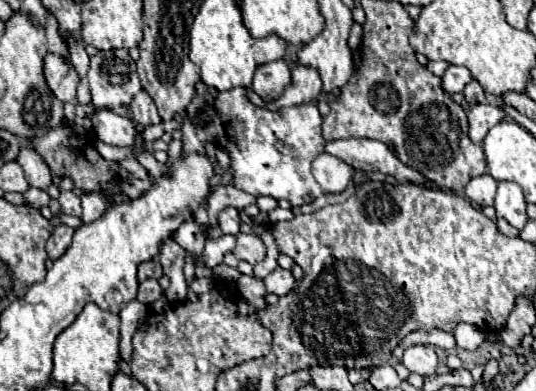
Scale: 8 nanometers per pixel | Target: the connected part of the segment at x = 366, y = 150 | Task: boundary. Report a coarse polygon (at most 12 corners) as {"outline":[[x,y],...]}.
{"outline":[[333,140],[325,152],[353,168],[429,186],[377,140]]}

